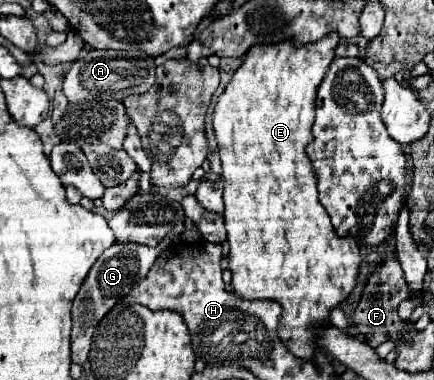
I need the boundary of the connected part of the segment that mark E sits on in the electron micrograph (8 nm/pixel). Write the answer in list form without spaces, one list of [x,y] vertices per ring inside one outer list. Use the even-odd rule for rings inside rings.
[[[328,33],[324,39],[300,47],[294,45],[294,41],[252,45],[224,93],[218,97],[214,109],[234,293],[242,299],[278,301],[284,309],[280,317],[280,337],[288,343],[288,349],[302,359],[312,357],[316,347],[314,333],[308,331],[308,327],[328,323],[328,311],[348,297],[356,285],[360,269],[358,243],[352,235],[340,237],[330,223],[330,217],[318,199],[318,177],[306,153],[306,145],[314,141],[312,121],[316,113],[316,91],[334,59],[338,41],[338,33]]]

